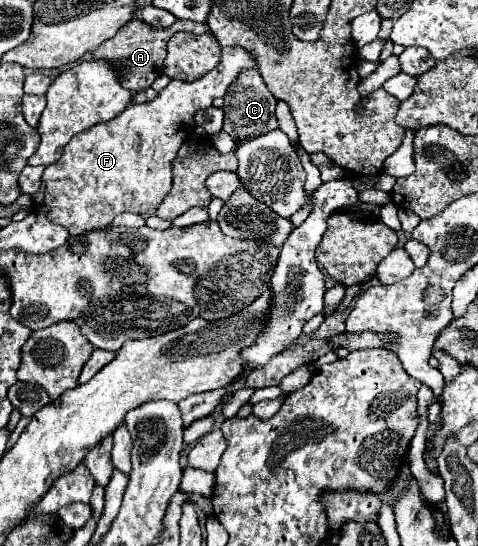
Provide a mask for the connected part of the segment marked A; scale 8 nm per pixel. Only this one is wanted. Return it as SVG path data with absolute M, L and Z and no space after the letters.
M133 18L129 24L125 24L117 36L113 40L103 42L95 52L93 58L95 60L109 60L111 64L115 64L115 70L119 74L121 84L129 90L129 92L141 92L145 88L149 88L153 84L153 80L163 72L163 60L167 54L167 42L175 32L209 32L207 24L197 24L197 22L185 22L185 20L177 20L173 26L165 28L165 30L155 30L149 24L145 24L139 18Z

